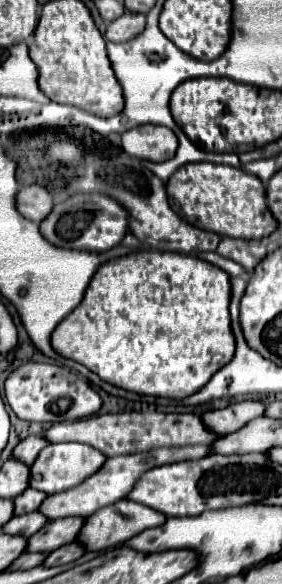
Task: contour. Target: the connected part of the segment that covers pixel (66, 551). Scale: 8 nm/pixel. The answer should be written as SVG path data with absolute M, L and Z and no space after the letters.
M72 542L72 544L64 544L52 552L46 554L46 560L44 560L44 566L62 566L62 564L70 564L74 560L78 560L86 550L78 544L78 542Z

